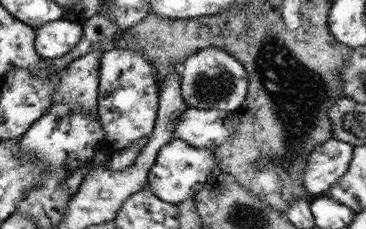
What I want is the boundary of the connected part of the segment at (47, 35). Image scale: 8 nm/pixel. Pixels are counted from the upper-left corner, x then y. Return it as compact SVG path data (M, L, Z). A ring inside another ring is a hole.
M63 18L36 28L36 51L42 58L54 59L68 55L84 36L84 28L79 23Z

